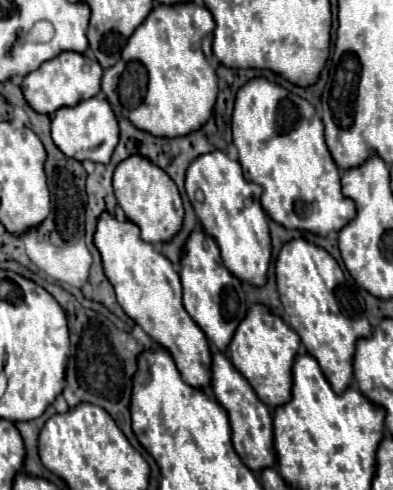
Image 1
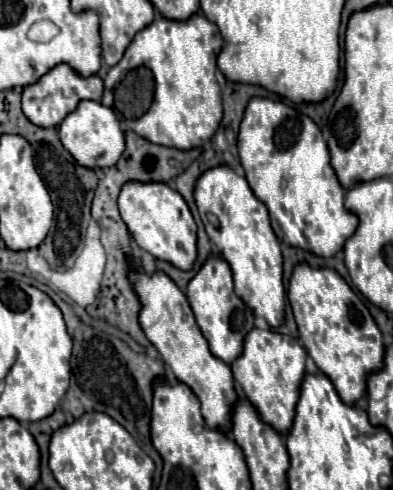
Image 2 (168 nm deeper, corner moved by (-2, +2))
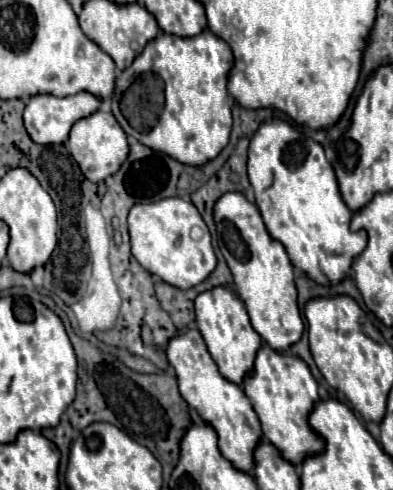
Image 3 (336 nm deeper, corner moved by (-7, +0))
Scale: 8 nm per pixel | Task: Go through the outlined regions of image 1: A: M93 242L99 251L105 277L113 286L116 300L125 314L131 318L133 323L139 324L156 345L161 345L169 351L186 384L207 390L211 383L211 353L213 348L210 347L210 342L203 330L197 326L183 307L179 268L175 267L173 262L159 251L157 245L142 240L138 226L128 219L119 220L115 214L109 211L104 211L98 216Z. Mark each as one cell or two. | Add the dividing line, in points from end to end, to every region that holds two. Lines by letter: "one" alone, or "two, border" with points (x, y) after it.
A: one

